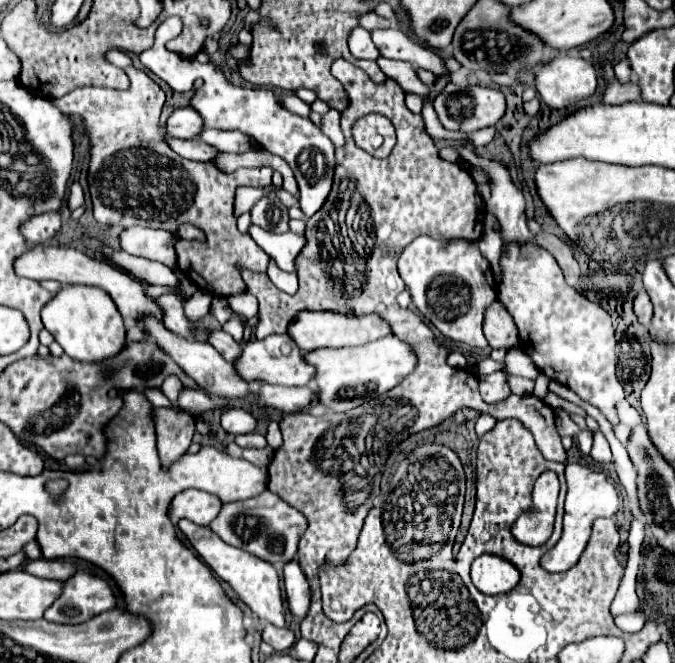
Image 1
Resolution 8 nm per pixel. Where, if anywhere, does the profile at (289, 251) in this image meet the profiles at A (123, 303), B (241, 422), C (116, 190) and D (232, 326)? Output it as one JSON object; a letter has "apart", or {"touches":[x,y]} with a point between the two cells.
{"A":"apart","B":"apart","C":{"touches":[259,245]},"D":"apart"}

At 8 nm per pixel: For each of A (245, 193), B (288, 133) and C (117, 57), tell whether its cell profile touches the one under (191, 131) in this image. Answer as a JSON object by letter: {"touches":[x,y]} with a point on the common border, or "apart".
{"A":"apart","B":{"touches":[198,113]},"C":"apart"}

